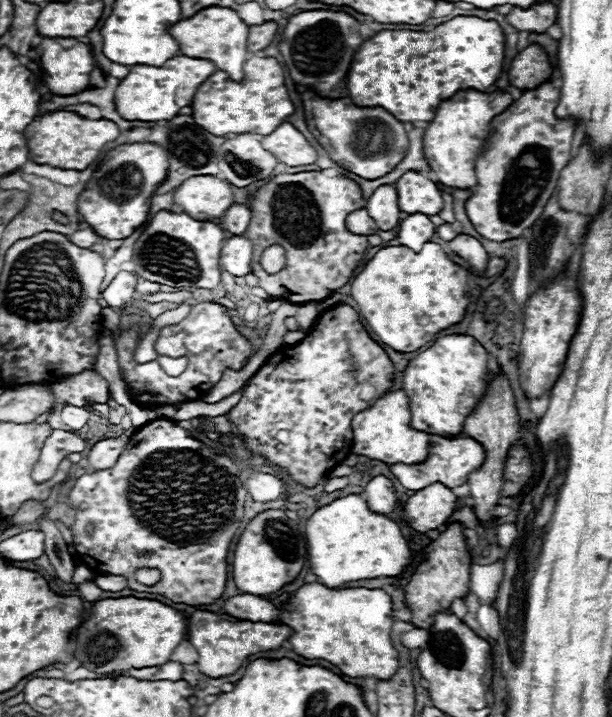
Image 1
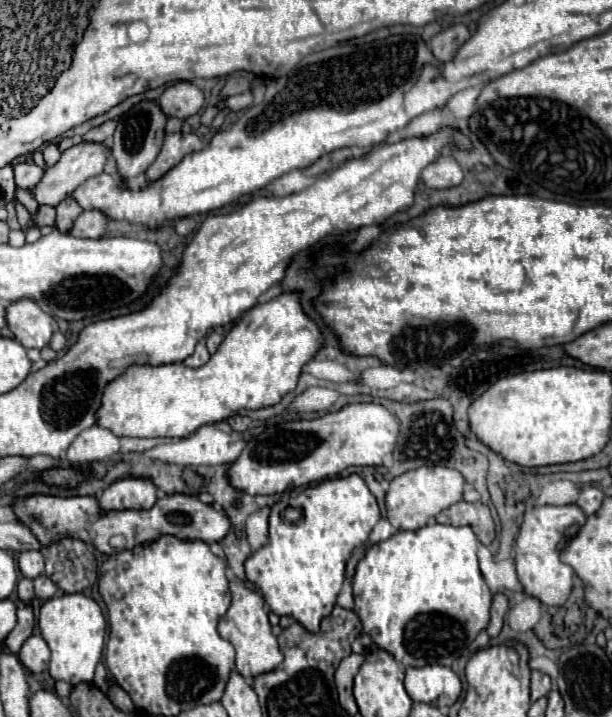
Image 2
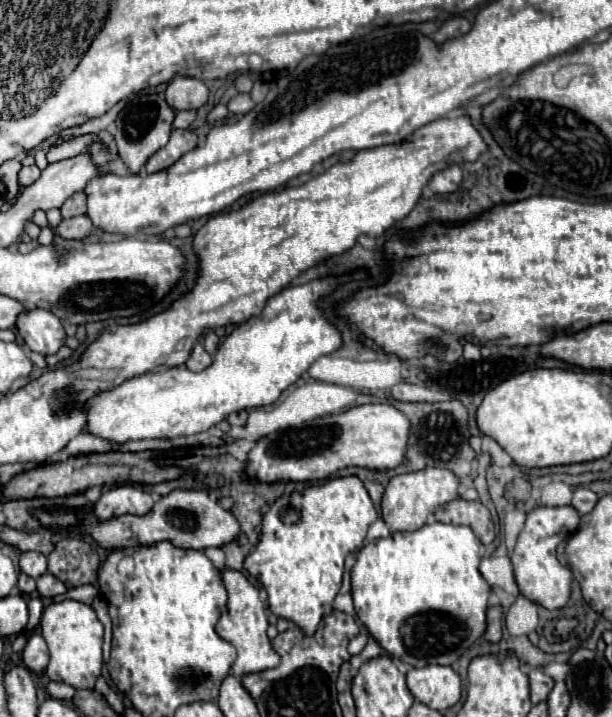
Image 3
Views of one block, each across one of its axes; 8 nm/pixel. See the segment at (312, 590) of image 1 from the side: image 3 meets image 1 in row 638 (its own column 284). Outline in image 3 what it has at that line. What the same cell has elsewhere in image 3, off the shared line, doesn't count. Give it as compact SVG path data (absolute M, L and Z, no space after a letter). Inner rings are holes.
M324 278L324 280L312 280L302 286L284 288L284 292L278 292L276 296L272 296L272 300L268 300L268 304L258 316L248 318L226 336L226 340L220 344L214 356L214 364L210 364L202 372L190 372L186 366L154 370L142 376L134 376L112 390L98 392L96 396L92 396L92 400L88 400L86 430L116 442L152 440L152 438L176 440L182 436L192 436L196 432L208 430L210 426L222 422L232 412L274 404L280 398L280 394L310 368L314 360L340 348L342 344L340 332L336 326L324 320L322 312L318 310L318 298L330 294L344 280L346 278Z

